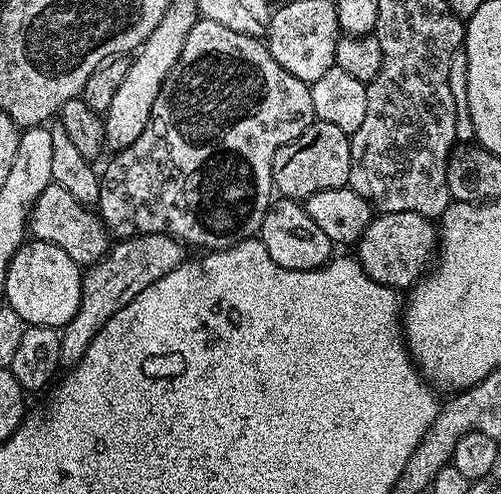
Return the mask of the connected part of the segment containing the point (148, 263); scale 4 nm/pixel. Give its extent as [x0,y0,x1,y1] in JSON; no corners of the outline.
[60,232,186,366]

